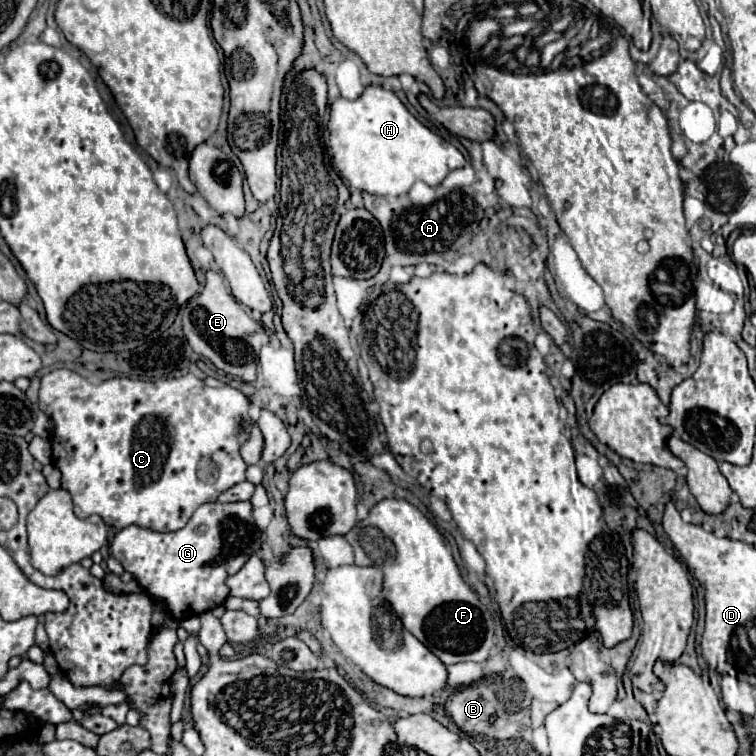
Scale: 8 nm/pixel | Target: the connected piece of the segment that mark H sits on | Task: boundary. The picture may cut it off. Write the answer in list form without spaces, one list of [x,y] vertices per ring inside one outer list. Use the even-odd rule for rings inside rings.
[[[368,86],[358,100],[338,98],[330,106],[328,130],[334,168],[350,186],[376,196],[400,196],[418,180],[438,186],[448,172],[466,164],[458,148],[420,124],[400,98],[382,86]]]

